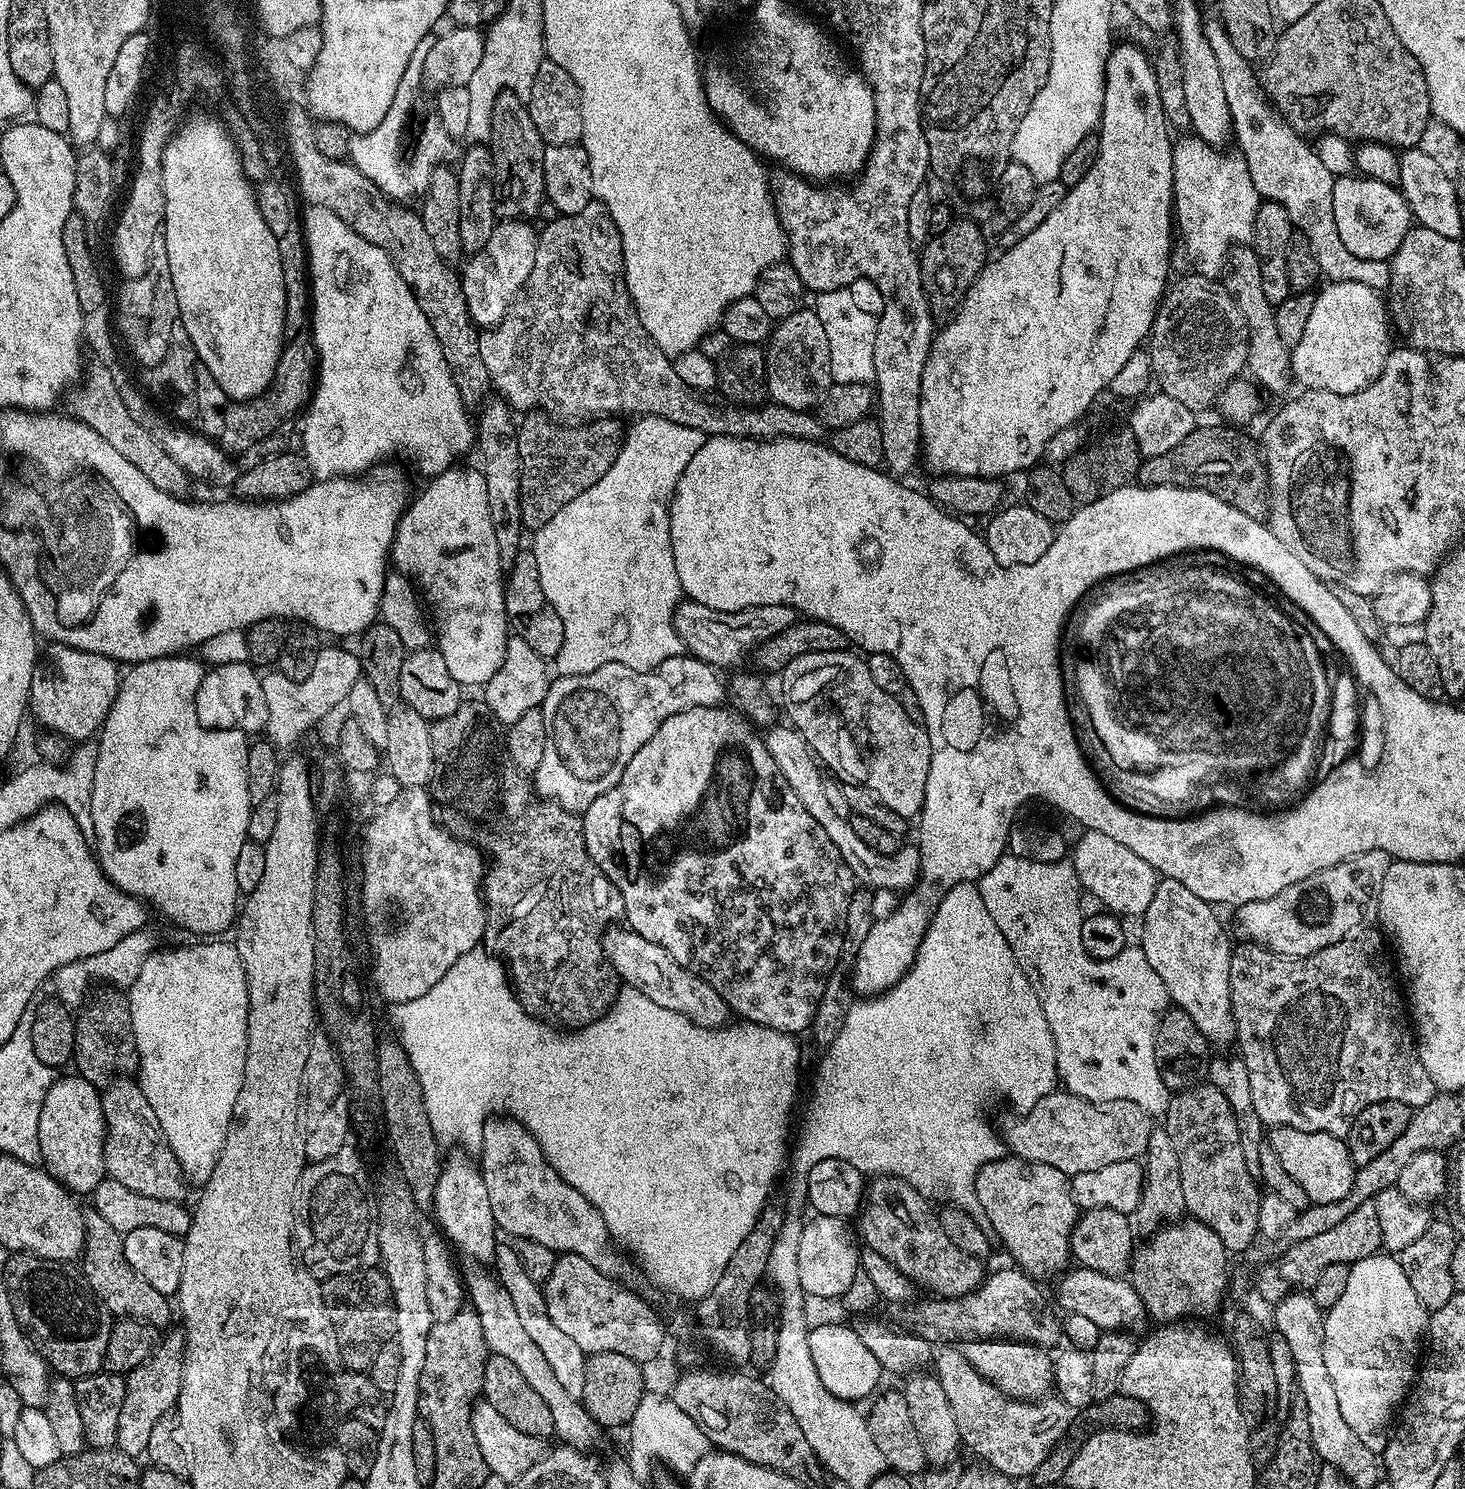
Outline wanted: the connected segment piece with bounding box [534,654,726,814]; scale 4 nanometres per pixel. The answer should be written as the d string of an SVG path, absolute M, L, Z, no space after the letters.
M691 654L666 658L666 662L662 665L662 670L653 670L650 672L638 672L630 670L630 666L622 666L618 662L610 662L606 666L598 666L598 670L594 670L590 674L582 674L581 676L557 675L549 683L548 693L542 705L544 721L546 722L546 750L542 750L542 762L538 762L538 768L534 773L534 787L537 793L545 800L556 801L556 803L562 805L566 810L577 814L583 813L584 809L592 805L594 798L606 794L606 790L610 790L620 781L622 774L626 770L626 766L630 762L630 758L634 758L634 754L638 754L638 750L642 750L642 746L646 746L646 742L650 742L650 738L654 738L658 726L662 726L662 722L666 718L670 718L687 708L697 708L698 706L710 706L714 708L725 703L724 694L726 698L726 684L724 680L722 682L716 676L719 676L717 669Z

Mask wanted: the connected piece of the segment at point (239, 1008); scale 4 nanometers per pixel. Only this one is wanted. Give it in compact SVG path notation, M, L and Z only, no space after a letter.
M216 938L211 942L196 942L189 948L168 948L165 952L153 951L151 956L142 962L142 970L138 970L138 978L126 992L128 1009L130 1010L130 1022L136 1039L136 1049L140 1055L140 1066L138 1069L138 1083L146 1094L146 1102L158 1114L158 1122L162 1126L162 1134L174 1150L174 1158L178 1158L180 1168L184 1171L185 1177L192 1180L196 1186L202 1186L210 1178L214 1166L220 1157L220 1151L224 1145L224 1139L228 1133L228 1127L232 1121L234 1102L238 1098L238 1090L242 1086L244 1077L244 1055L248 1045L248 987L246 986L246 974L242 966L242 958L238 954L235 943L223 944L223 939Z

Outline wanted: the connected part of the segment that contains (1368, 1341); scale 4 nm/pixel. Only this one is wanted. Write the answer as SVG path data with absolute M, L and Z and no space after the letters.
M1392 1254L1367 1256L1351 1265L1342 1298L1327 1309L1326 1371L1334 1381L1342 1418L1366 1450L1377 1454L1386 1450L1394 1413L1403 1405L1418 1375L1416 1355L1421 1355L1429 1319L1428 1309L1418 1302L1418 1294L1406 1279L1406 1270Z

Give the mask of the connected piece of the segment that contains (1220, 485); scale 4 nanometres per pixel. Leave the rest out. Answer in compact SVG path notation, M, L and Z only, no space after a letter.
M1212 424L1209 428L1197 426L1178 442L1178 446L1166 450L1166 454L1144 458L1140 464L1139 483L1146 488L1174 486L1206 490L1234 506L1234 510L1242 510L1242 514L1255 520L1267 521L1268 467L1264 465L1260 445L1239 427L1220 424Z

